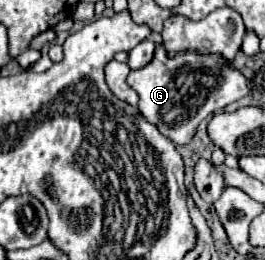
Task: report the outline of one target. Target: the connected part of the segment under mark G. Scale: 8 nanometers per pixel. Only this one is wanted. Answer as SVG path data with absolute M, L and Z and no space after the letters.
M163 45L155 47L153 59L139 69L131 71L127 83L139 95L139 111L143 117L157 125L157 129L169 137L173 143L189 143L195 135L197 125L211 117L217 109L241 99L247 95L247 79L245 75L233 67L219 53L197 53L183 51L177 55L169 55Z

